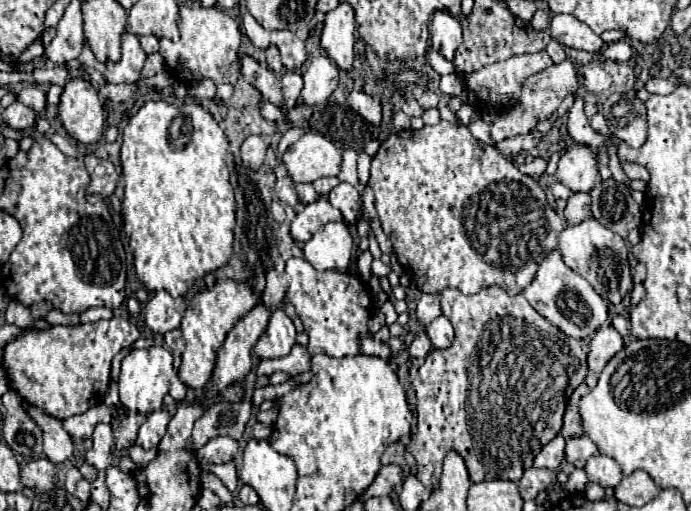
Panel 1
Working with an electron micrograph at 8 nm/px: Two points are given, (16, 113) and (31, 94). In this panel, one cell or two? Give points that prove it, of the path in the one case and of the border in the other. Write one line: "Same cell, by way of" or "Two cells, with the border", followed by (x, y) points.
Two cells, with the border (17, 100), (19, 100), (21, 104), (25, 104), (25, 106), (28, 106), (30, 109), (33, 109), (38, 115)

